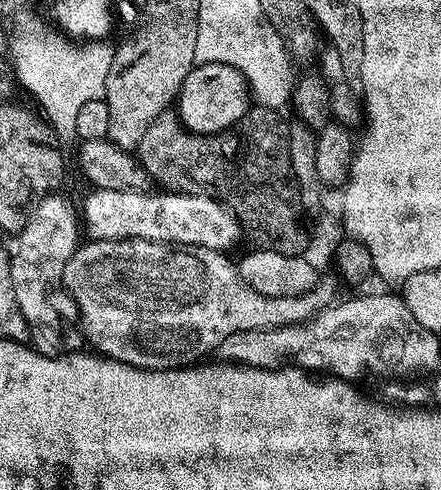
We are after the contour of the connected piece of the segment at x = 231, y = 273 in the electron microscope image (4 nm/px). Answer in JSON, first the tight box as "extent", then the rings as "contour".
{"extent":[63,239,339,369],"contour":[[[94,239],[80,244],[75,250],[63,276],[63,285],[71,292],[79,308],[79,319],[83,326],[83,336],[89,342],[92,350],[98,351],[102,356],[112,357],[114,361],[120,361],[126,365],[132,365],[138,369],[182,369],[191,367],[203,357],[214,354],[215,348],[225,339],[229,339],[229,335],[237,335],[237,331],[257,331],[258,329],[276,329],[277,327],[285,327],[286,325],[301,325],[312,318],[319,316],[324,309],[336,304],[339,293],[338,276],[323,277],[320,276],[316,280],[315,285],[308,293],[302,293],[296,297],[274,297],[273,295],[261,295],[257,291],[253,291],[253,287],[249,287],[249,283],[245,283],[245,279],[241,279],[236,262],[230,261],[226,252],[210,249],[209,247],[193,247],[192,245],[164,245],[161,241],[146,241],[145,239],[125,239],[124,241],[96,241]]]}

